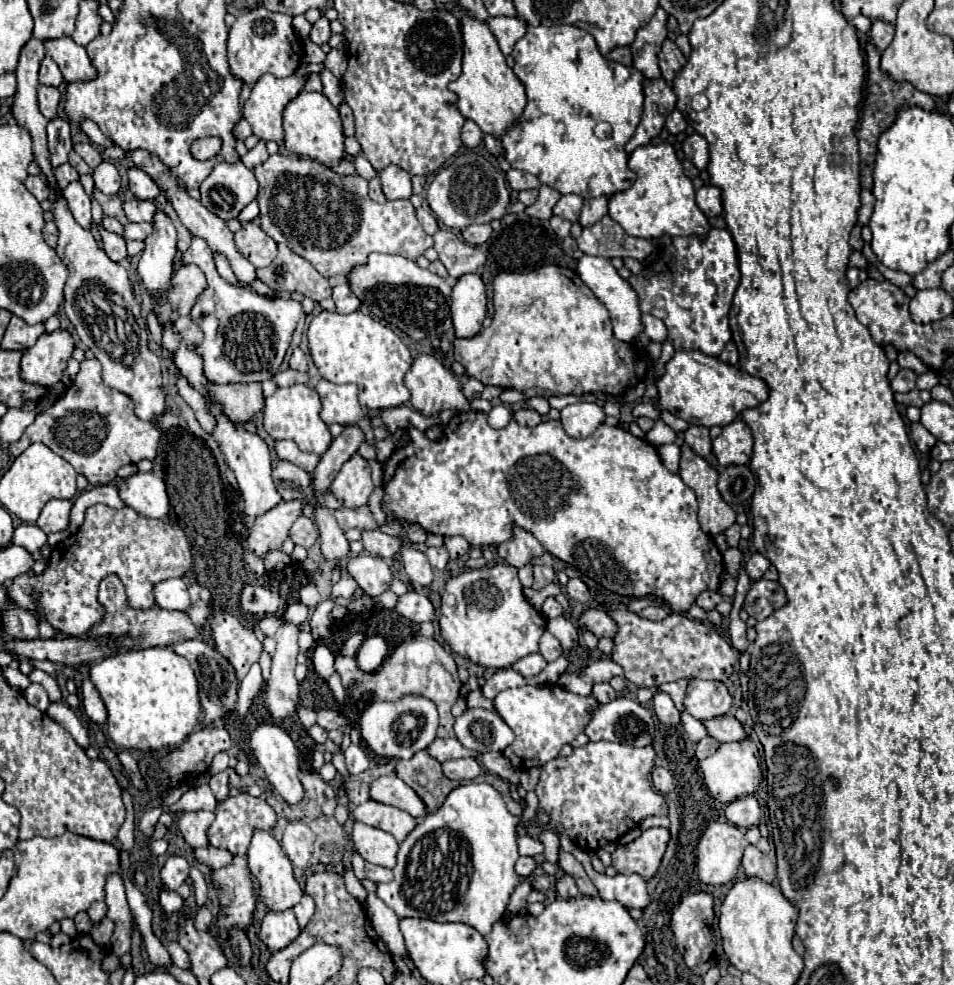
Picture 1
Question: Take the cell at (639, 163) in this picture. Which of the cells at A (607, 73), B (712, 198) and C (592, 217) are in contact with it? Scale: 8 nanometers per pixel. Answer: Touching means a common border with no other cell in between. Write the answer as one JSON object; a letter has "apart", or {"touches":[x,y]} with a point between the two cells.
{"A":{"touches":[632,183]},"B":{"touches":[699,206]},"C":{"touches":[607,205]}}

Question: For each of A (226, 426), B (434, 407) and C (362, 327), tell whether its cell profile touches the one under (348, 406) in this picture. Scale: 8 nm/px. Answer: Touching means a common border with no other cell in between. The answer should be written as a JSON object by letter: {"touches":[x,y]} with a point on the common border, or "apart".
{"A":"apart","B":"apart","C":{"touches":[346,383]}}

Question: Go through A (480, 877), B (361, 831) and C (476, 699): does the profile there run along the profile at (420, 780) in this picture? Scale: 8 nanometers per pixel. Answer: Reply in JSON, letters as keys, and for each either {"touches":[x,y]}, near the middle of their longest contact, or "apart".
{"A":{"touches":[444,799]},"B":"apart","C":"apart"}

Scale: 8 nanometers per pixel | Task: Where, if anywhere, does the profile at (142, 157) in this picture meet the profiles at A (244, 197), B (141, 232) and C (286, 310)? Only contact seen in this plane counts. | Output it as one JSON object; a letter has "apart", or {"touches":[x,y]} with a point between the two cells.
{"A":{"touches":[211,211]},"B":"apart","C":{"touches":[206,242]}}

